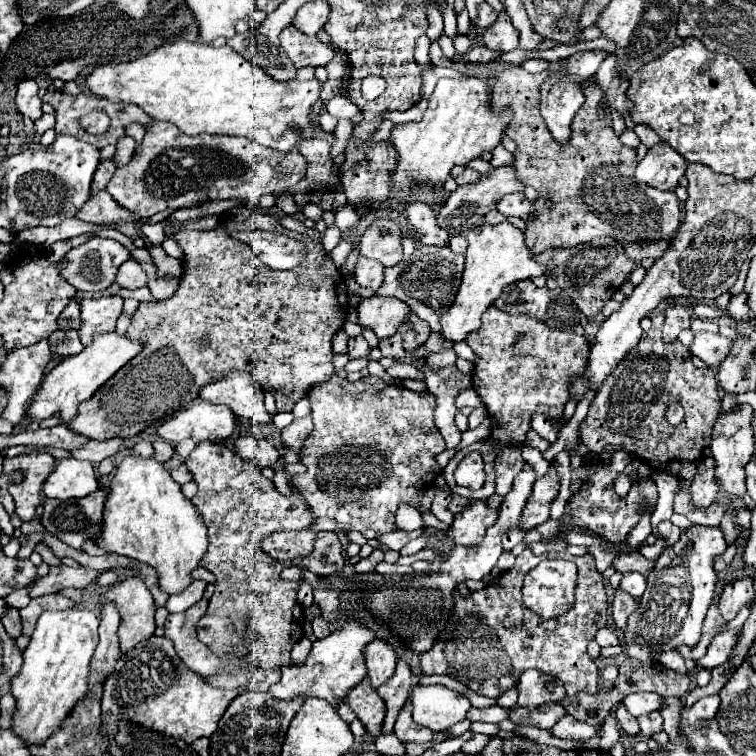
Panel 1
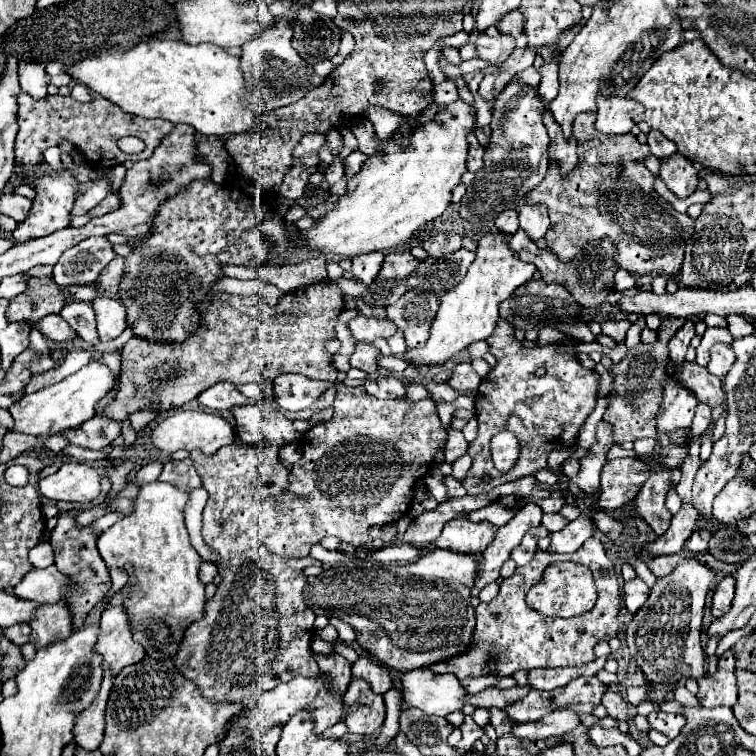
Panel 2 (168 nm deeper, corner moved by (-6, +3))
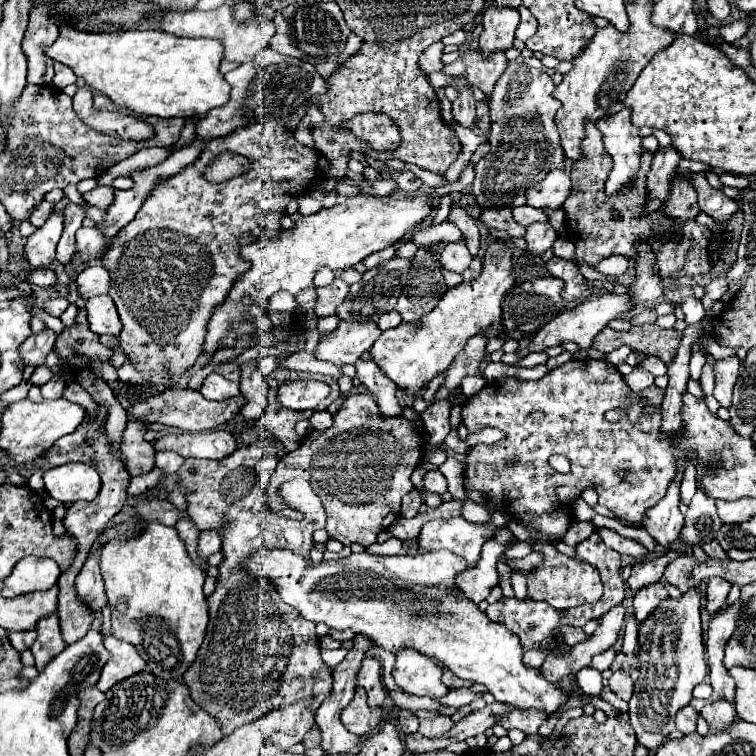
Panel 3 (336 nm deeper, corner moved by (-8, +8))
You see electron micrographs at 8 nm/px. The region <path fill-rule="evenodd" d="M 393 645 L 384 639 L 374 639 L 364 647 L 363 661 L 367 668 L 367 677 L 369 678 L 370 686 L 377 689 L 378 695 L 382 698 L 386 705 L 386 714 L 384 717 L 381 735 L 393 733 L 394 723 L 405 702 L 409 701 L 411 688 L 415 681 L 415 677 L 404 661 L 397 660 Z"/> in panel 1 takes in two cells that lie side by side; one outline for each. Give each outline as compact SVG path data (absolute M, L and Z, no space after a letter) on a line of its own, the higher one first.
M374 639L364 647L363 661L370 686L378 689L394 674L397 665L393 645L384 639Z
M398 660L394 674L391 678L378 687L377 693L386 705L386 714L384 717L381 735L393 733L394 723L405 702L409 701L411 688L415 677L404 661Z

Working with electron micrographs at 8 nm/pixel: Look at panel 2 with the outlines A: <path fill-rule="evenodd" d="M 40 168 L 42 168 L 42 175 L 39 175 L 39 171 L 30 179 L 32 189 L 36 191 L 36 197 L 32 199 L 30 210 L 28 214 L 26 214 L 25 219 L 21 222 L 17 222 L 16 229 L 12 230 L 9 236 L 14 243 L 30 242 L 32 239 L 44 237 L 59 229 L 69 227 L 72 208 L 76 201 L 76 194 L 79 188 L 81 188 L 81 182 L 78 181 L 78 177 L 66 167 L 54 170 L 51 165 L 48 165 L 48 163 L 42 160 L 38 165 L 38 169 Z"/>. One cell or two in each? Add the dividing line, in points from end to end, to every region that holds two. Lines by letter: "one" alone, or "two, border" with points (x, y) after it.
A: one

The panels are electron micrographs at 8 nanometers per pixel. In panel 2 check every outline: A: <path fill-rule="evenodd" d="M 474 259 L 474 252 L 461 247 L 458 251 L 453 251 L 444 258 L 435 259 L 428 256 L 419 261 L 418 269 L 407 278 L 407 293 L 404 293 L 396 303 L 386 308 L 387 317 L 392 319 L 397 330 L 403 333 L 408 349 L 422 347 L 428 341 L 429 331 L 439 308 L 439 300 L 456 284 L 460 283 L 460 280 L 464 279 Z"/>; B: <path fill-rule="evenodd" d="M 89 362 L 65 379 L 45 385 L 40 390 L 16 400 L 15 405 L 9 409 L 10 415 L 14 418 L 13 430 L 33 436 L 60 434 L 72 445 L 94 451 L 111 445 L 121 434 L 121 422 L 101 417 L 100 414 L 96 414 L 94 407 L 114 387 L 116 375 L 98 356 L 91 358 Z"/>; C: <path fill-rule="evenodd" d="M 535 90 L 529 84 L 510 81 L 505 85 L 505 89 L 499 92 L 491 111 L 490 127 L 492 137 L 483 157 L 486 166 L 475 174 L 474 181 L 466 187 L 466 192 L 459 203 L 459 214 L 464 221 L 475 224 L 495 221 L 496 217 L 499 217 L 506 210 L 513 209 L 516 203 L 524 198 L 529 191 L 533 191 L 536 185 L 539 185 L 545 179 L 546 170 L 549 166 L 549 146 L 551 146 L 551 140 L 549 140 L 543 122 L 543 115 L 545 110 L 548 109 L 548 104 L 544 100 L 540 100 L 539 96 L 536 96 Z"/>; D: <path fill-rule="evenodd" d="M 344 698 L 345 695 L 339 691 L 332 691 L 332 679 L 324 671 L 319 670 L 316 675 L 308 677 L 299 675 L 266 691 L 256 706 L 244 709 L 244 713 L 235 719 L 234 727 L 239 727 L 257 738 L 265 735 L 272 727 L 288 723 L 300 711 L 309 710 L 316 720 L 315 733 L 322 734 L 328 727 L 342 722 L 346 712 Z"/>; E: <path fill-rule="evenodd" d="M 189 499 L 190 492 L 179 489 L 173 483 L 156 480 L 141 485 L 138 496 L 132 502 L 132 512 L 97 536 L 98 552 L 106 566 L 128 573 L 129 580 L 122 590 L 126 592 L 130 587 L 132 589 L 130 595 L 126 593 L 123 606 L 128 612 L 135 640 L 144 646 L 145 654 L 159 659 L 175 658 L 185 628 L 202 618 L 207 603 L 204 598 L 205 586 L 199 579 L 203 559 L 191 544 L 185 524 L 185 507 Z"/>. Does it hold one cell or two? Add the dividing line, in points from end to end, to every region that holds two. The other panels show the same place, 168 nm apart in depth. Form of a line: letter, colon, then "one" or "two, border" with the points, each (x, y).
A: two, border (407, 291), (430, 291), (438, 300)
B: two, border (96, 415), (77, 426), (64, 429), (58, 433)
C: one
D: one
E: one

